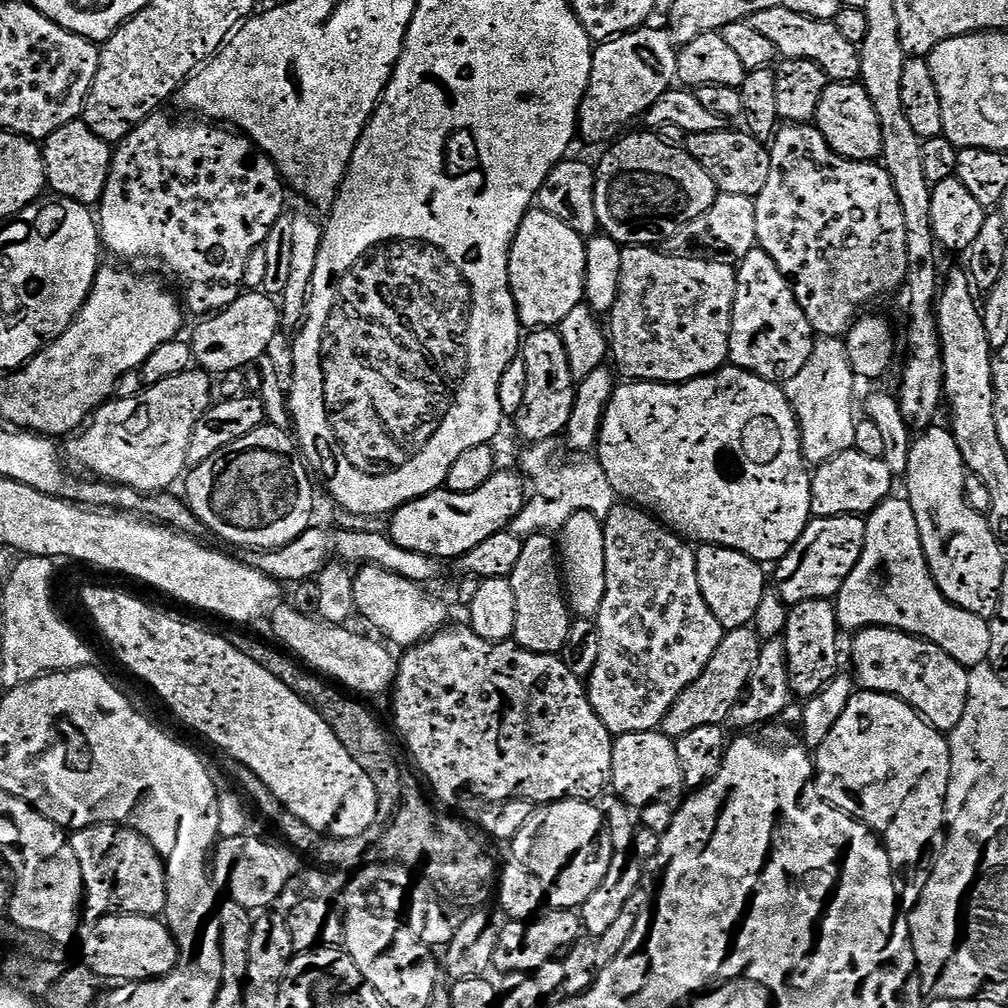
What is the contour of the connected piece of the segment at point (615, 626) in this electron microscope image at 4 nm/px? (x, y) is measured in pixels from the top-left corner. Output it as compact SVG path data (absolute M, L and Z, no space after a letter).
M624 552L624 560L606 563L606 592L594 617L598 662L594 662L594 670L586 678L586 691L598 718L602 718L613 734L659 729L681 690L693 684L710 662L708 652L700 648L700 636L696 636L696 628L692 628L684 604L680 604L680 592L676 592L672 580L676 580L676 576L668 576L668 560L664 560L660 552L644 556L644 564L640 564L640 552L636 552L636 556Z

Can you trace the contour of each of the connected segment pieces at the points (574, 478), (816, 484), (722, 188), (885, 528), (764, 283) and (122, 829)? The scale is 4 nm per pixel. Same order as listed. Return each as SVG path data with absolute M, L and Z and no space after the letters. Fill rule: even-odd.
M596 458L576 460L573 464L555 462L552 467L544 468L540 484L531 483L530 488L530 495L525 499L522 510L510 523L510 531L521 538L559 530L572 515L580 511L601 518L608 517L618 503L616 491L610 486L610 478L606 478L606 470L602 470L600 461Z
M853 450L825 461L811 473L811 477L813 517L863 517L875 513L891 497L888 495L892 492L894 473L884 459L866 458L866 454Z
M727 127L706 134L691 134L686 140L686 150L714 178L717 189L723 194L742 194L753 198L760 195L766 178L770 178L771 151L758 143L747 130L731 132Z
M892 503L883 505L885 516L867 517L859 545L860 557L834 597L836 623L844 630L877 627L909 632L941 648L964 669L972 670L980 660L980 648L982 652L977 613L962 610L937 590L920 549L916 520L909 514L907 503Z
M762 250L746 254L739 261L736 274L736 297L732 307L732 329L728 335L728 360L731 367L741 368L785 385L812 353L814 333L802 306L792 293L791 283Z
M92 824L89 828L77 828L71 833L70 848L76 851L74 864L80 867L79 879L84 881L86 900L97 908L100 914L127 914L130 916L159 917L166 908L166 868L160 854L153 847L147 835L135 832L123 824Z

